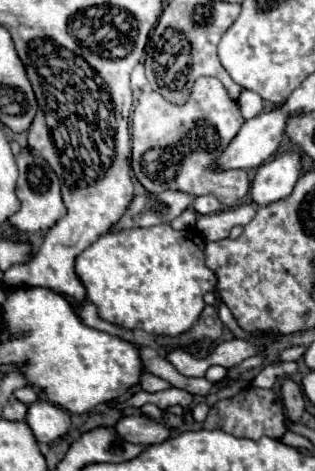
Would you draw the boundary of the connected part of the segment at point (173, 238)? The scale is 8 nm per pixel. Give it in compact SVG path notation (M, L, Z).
M168 223L150 229L126 229L120 233L104 233L88 249L76 257L76 273L86 285L86 299L96 305L98 315L126 329L142 329L152 335L178 337L194 327L202 309L204 293L216 289L216 273L208 269L204 259L204 243L198 235L176 231Z

